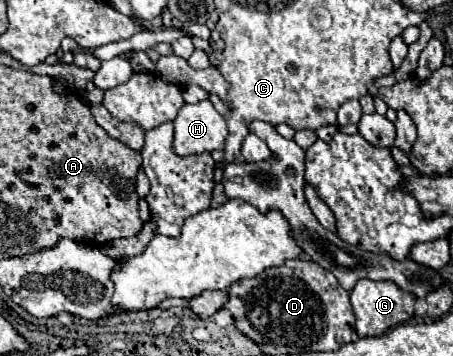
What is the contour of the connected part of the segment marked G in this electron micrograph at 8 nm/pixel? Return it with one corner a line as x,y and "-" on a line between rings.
360,279
356,287
350,293
352,309
356,315
356,333
360,337
378,337
386,333
388,329
396,327
398,323
406,323
414,317
414,303
416,295
400,289
392,281
372,281
372,279

